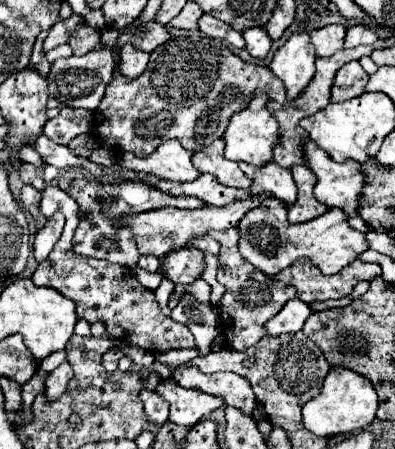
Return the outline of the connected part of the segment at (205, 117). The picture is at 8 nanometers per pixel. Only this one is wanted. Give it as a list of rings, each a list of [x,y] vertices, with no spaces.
[[[190,34],[168,40],[150,54],[148,68],[136,78],[128,80],[124,76],[114,76],[114,80],[106,88],[106,96],[94,112],[94,132],[98,140],[112,146],[120,152],[132,152],[134,156],[150,156],[164,140],[178,140],[190,152],[198,152],[200,148],[212,144],[214,140],[224,136],[228,120],[248,106],[256,90],[264,90],[270,100],[278,104],[286,102],[284,84],[264,66],[244,62],[234,56],[222,40],[212,40],[206,36]]]

